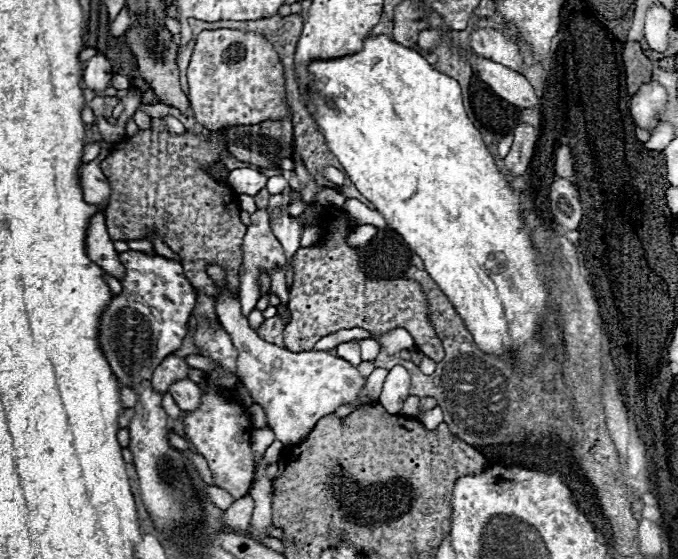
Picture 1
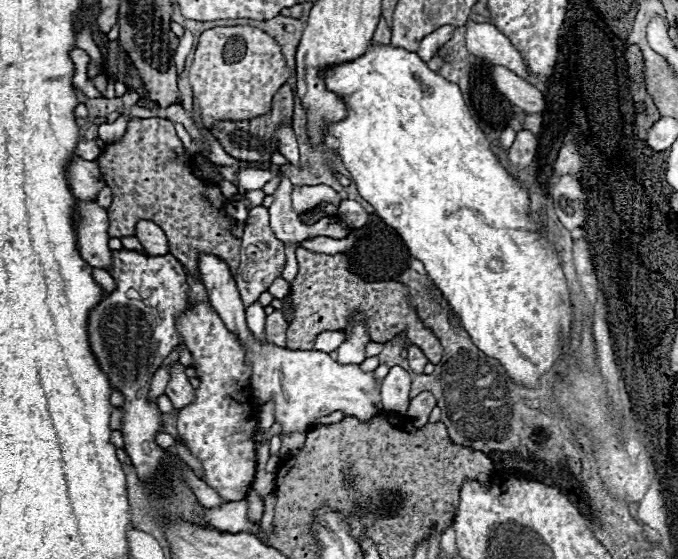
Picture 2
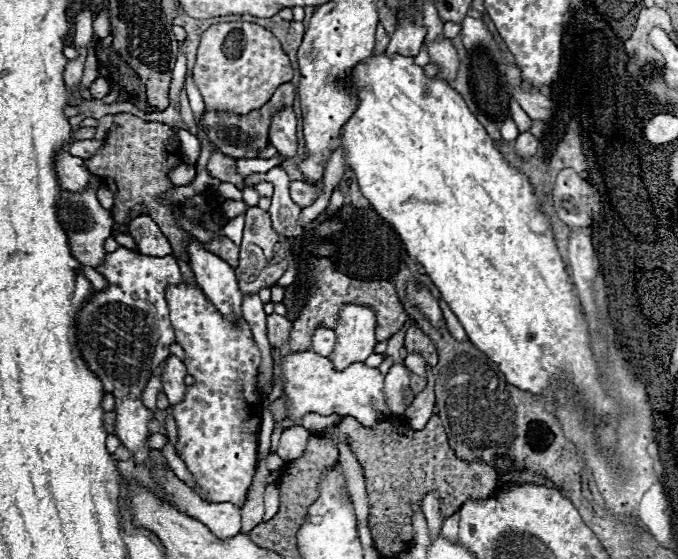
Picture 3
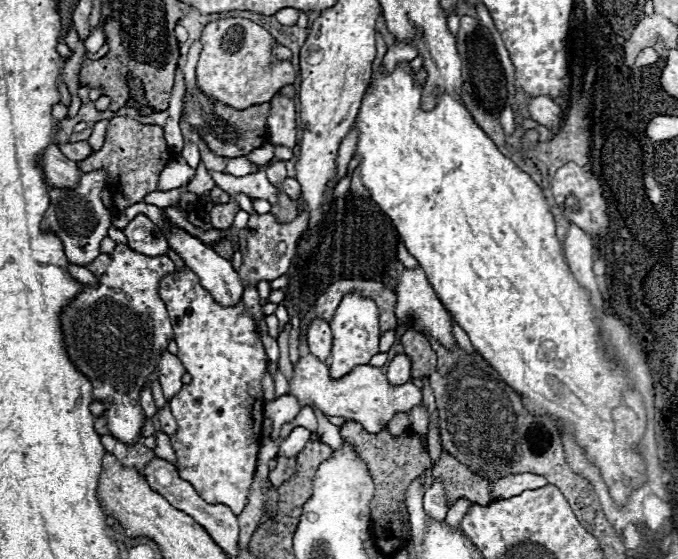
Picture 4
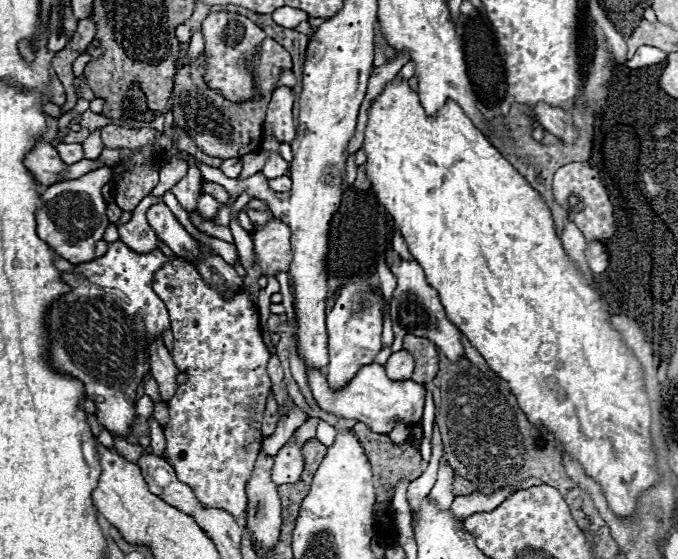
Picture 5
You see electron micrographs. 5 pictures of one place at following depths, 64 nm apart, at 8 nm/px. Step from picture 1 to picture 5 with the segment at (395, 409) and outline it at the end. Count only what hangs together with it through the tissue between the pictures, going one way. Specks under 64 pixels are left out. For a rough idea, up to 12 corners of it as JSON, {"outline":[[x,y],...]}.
{"outline":[[406,350],[394,352],[386,374],[396,382],[410,380],[414,358]]}

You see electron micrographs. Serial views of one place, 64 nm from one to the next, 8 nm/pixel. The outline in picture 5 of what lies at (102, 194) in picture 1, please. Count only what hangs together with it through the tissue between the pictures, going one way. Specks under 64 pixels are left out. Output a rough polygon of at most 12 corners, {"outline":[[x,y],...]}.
{"outline":[[50,142],[36,144],[24,164],[44,186],[60,182],[68,164]]}

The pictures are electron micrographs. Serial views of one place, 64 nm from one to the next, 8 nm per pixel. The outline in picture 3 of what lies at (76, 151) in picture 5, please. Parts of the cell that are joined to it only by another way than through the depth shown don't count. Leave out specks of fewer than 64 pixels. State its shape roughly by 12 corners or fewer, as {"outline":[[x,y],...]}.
{"outline":[[78,140],[68,148],[72,156],[86,160],[102,146],[102,140]]}

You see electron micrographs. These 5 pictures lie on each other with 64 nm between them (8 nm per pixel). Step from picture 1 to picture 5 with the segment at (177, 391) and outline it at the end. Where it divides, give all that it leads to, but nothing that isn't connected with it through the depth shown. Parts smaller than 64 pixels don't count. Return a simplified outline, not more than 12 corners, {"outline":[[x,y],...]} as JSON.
{"outline":[[162,342],[150,344],[162,402],[178,388],[178,368]]}

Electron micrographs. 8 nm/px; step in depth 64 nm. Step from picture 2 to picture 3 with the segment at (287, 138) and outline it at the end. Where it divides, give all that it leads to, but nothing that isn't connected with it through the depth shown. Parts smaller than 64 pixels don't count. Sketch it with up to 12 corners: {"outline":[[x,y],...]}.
{"outline":[[280,110],[270,124],[270,144],[296,156],[296,116]]}

